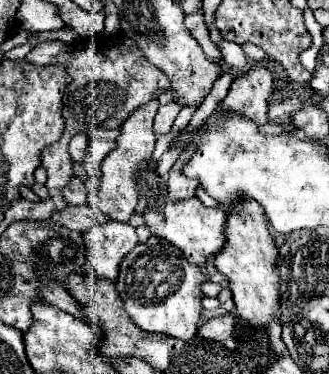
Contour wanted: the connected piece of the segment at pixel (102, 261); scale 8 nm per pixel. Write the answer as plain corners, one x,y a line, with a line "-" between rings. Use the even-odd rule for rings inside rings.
106,222
84,232
88,254
82,276
98,276
116,282
122,256
138,244
136,230
124,222

